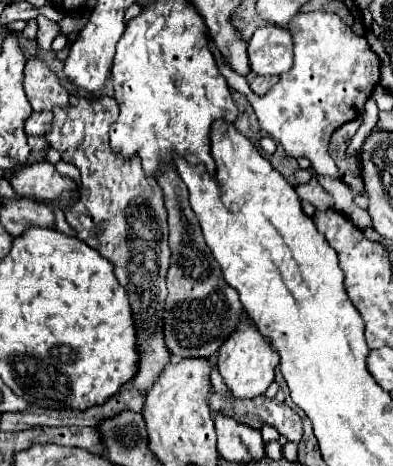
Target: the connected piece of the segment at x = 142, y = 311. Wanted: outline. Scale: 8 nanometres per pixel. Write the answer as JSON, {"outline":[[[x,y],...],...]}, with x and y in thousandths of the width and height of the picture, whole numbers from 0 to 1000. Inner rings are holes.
{"outline":[[[181,204],[170,230],[135,230],[135,247],[130,277],[115,290],[125,315],[155,324],[160,345],[186,350],[206,371],[201,427],[160,444],[165,470],[206,517],[288,564],[298,603],[328,629],[359,753],[354,800],[328,830],[369,830],[369,839],[379,839],[399,805],[430,779],[430,753],[420,753],[410,719],[425,637],[420,590],[430,577],[425,453],[410,401],[389,380],[364,371],[349,333],[318,341],[277,315],[277,268],[298,255],[298,217],[288,208],[221,212]]]}

